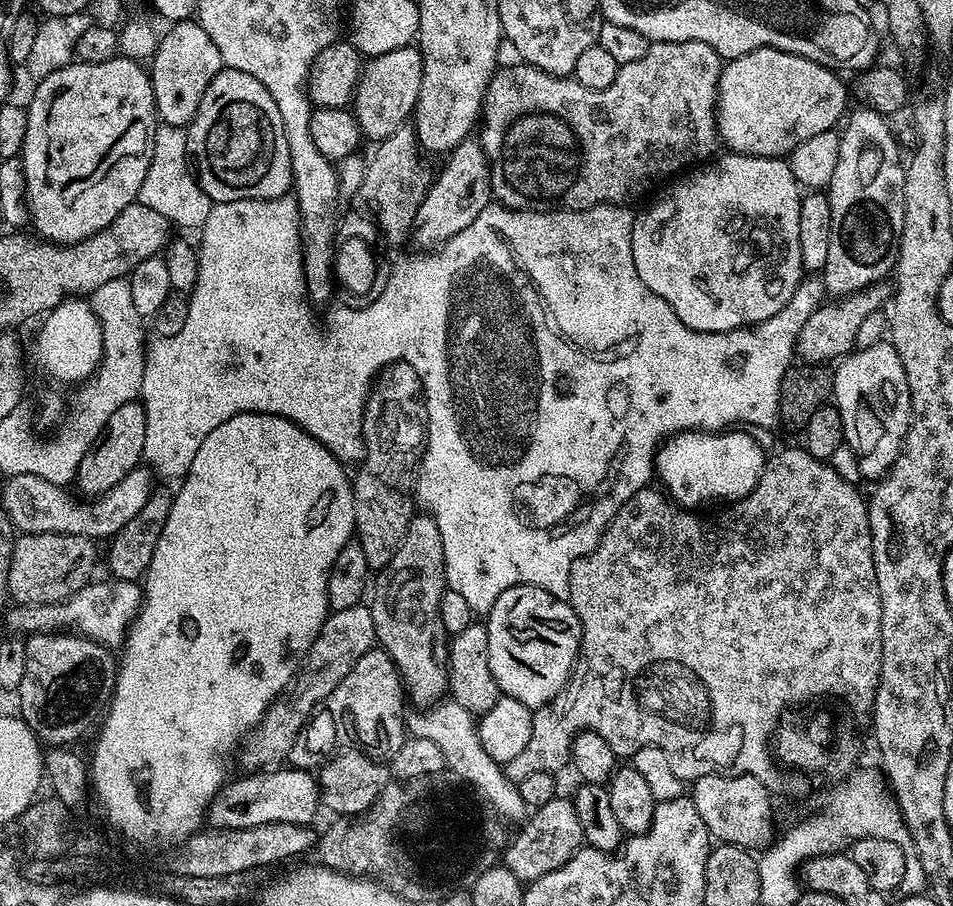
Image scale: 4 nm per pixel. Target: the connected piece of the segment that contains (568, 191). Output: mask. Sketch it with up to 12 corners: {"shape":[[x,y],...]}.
{"shape":[[649,43],[606,90],[516,62],[493,197],[624,206],[722,144],[722,57]]}

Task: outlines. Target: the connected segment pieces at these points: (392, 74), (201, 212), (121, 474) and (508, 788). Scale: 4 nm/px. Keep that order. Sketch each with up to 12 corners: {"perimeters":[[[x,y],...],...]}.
{"perimeters":[[[416,46],[373,56],[350,105],[372,142],[409,123],[424,77]],[[159,125],[137,201],[199,229],[213,206],[187,133]],[[131,400],[86,450],[74,488],[106,494],[143,461],[146,414]],[[445,698],[407,717],[406,728],[442,749],[451,771],[505,821],[526,805],[486,752],[478,720]]]}

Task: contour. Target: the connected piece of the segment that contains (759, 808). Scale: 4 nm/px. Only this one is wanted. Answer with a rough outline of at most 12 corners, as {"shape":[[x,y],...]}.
{"shape":[[715,772],[690,798],[713,841],[773,843],[770,789]]}

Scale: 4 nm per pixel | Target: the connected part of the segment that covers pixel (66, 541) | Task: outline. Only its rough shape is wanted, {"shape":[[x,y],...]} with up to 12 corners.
{"shape":[[17,535],[8,566],[17,605],[56,604],[93,579],[97,545]]}

